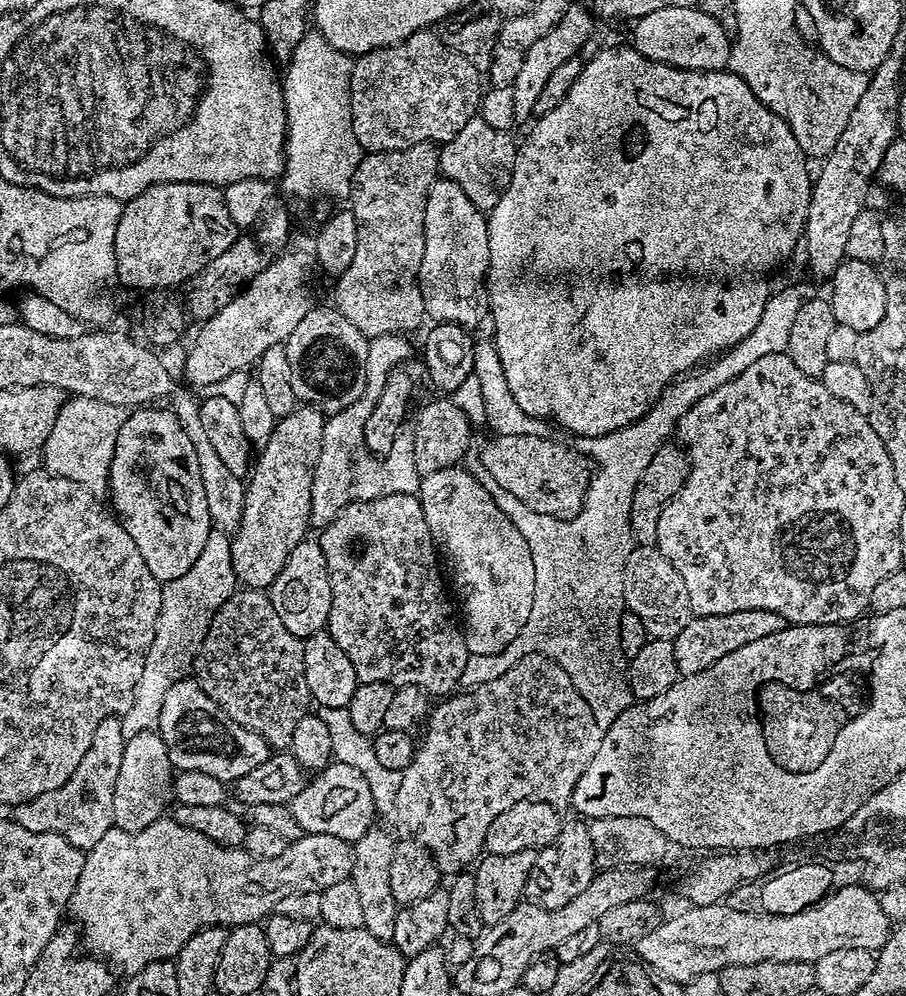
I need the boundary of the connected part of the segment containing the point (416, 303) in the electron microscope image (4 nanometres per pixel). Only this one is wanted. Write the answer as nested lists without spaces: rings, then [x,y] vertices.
[[[431,142],[415,144],[403,148],[401,152],[369,152],[361,155],[352,175],[350,197],[350,211],[358,225],[358,246],[354,246],[350,266],[335,277],[336,289],[332,292],[331,303],[346,318],[350,318],[350,322],[354,322],[364,336],[388,336],[408,330],[404,328],[416,328],[420,324],[420,316],[422,320],[425,315],[420,267],[422,254],[426,254],[426,194],[430,194],[430,186],[434,186],[440,175],[440,154],[437,145]]]

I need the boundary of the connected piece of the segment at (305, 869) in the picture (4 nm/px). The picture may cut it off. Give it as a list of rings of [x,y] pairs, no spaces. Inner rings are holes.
[[[161,818],[137,832],[127,832],[124,829],[113,826],[110,830],[106,830],[106,834],[102,834],[102,839],[93,848],[87,849],[84,857],[84,869],[78,880],[78,886],[72,895],[70,916],[82,933],[83,947],[91,955],[107,962],[113,969],[119,970],[121,973],[124,971],[123,975],[129,977],[138,974],[138,970],[150,966],[150,962],[175,958],[182,950],[182,946],[186,946],[186,942],[190,942],[190,938],[194,938],[194,934],[202,928],[254,924],[263,921],[275,909],[276,904],[282,902],[282,898],[287,898],[289,894],[302,894],[303,892],[321,893],[326,890],[326,886],[334,886],[337,882],[349,879],[351,875],[352,844],[342,838],[334,838],[334,834],[314,834],[309,832],[302,838],[288,843],[286,850],[282,850],[282,854],[278,854],[278,858],[254,858],[254,854],[244,851],[243,847],[223,848],[221,844],[206,838],[206,834],[202,834],[198,830],[190,830],[171,818]]]

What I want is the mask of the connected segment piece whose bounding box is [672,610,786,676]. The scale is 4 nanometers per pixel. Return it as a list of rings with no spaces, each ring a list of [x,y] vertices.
[[[738,610],[738,614],[697,616],[684,627],[682,634],[678,634],[672,640],[678,670],[681,676],[698,674],[714,666],[718,658],[726,658],[726,654],[742,646],[750,646],[750,642],[758,642],[758,638],[778,634],[778,630],[784,627],[786,627],[786,621],[782,614],[776,614],[774,610]]]

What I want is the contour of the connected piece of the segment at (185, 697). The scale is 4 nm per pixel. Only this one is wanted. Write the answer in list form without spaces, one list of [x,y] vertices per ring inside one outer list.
[[[195,678],[174,682],[174,686],[166,690],[158,733],[165,742],[173,769],[201,771],[223,782],[234,782],[242,778],[242,774],[250,774],[250,770],[262,766],[270,754],[266,738],[234,722],[234,718],[225,714],[218,702],[202,690]]]

